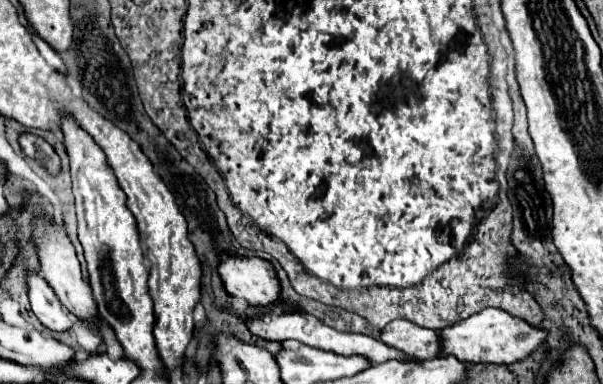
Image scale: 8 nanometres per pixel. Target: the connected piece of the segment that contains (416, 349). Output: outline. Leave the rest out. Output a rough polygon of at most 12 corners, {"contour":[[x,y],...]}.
{"contour":[[407,319],[391,321],[379,335],[409,357],[439,353],[439,333]]}

